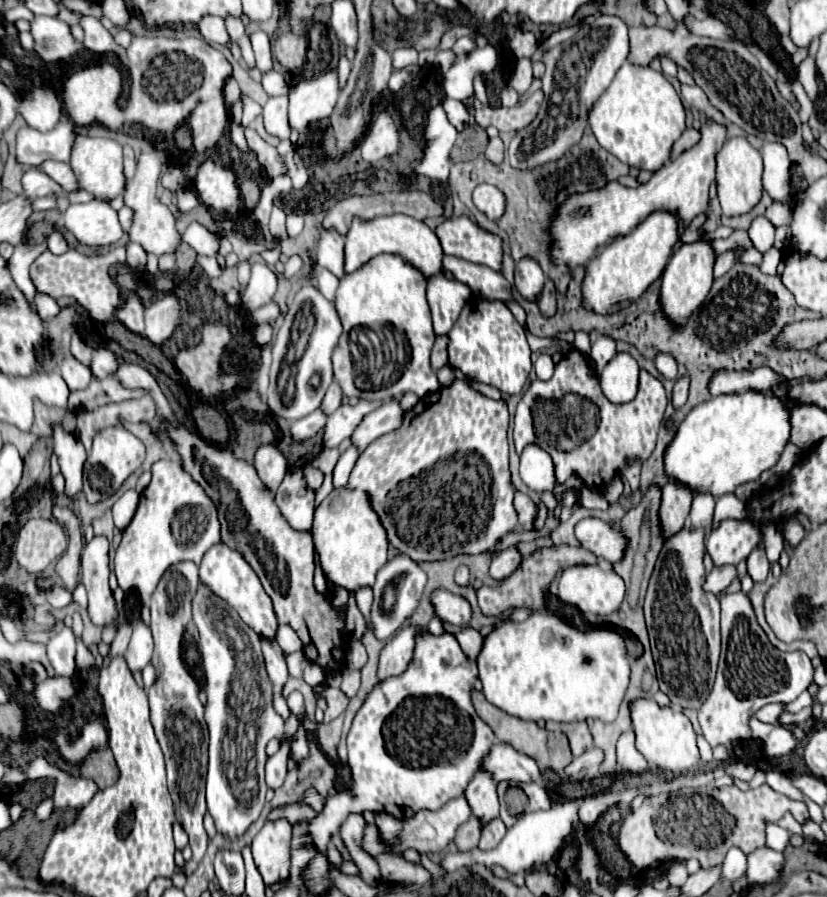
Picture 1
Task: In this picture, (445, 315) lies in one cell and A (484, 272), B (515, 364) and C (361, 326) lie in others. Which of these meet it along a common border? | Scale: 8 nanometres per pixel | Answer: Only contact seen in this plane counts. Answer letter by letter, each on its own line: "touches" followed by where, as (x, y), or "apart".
A: touches (466, 284)
B: touches (459, 315)
C: touches (429, 308)

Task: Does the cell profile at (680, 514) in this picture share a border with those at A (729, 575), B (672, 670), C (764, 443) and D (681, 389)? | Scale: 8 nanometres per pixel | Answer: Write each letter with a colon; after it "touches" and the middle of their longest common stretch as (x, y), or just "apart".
A: apart
B: touches (677, 532)
C: touches (683, 484)
D: apart

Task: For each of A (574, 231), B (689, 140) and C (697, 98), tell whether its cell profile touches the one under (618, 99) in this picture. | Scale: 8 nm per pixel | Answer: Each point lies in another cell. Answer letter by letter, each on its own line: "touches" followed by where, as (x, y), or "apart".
A: touches (661, 166)
B: touches (673, 144)
C: touches (681, 100)

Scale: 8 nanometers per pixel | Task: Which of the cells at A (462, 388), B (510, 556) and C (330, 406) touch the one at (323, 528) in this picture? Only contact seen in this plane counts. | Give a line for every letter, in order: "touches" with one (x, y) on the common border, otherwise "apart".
A: touches (373, 509)
B: apart
C: apart

